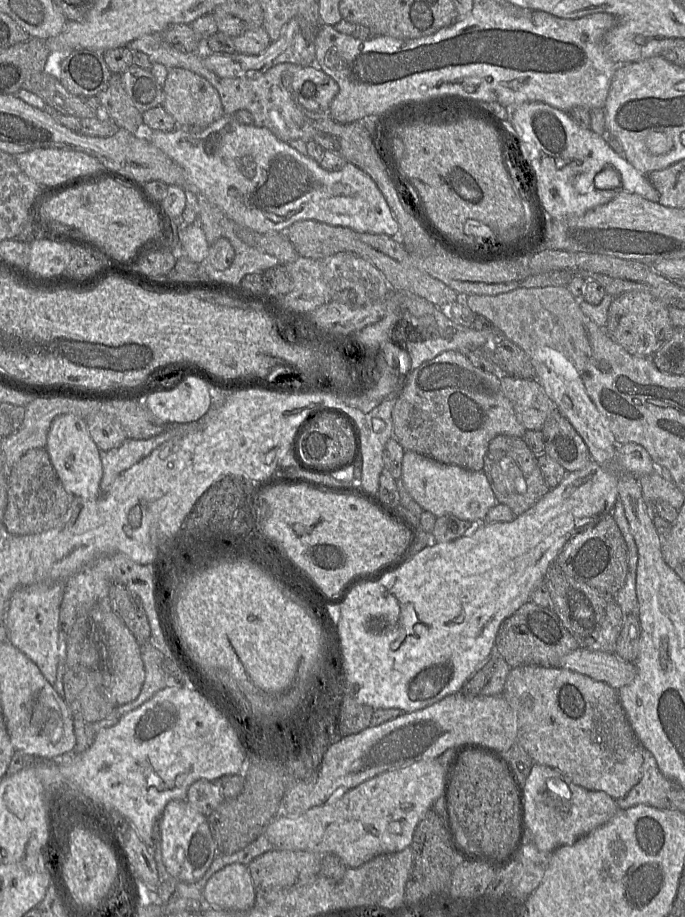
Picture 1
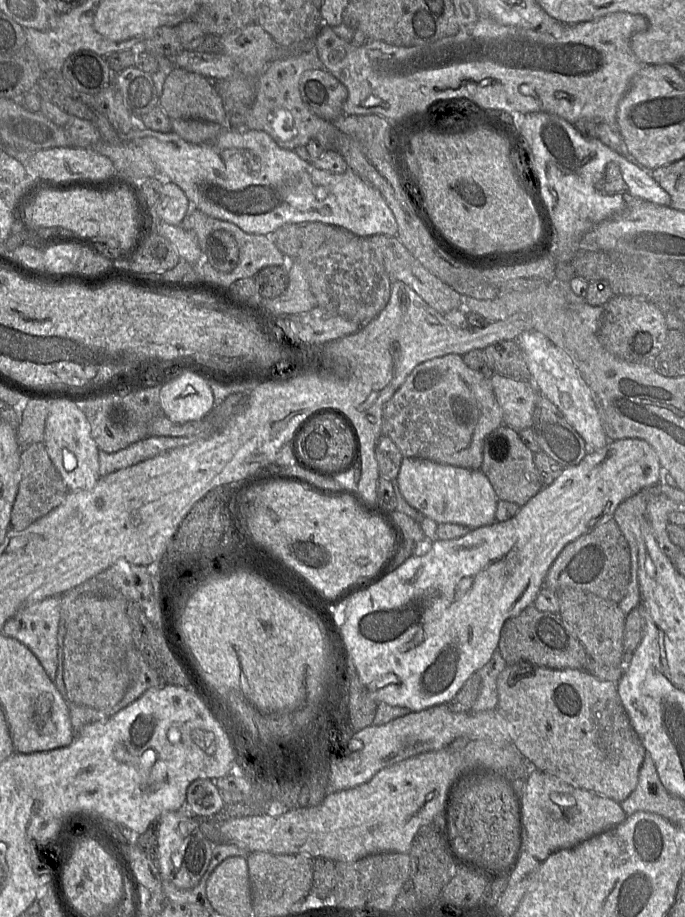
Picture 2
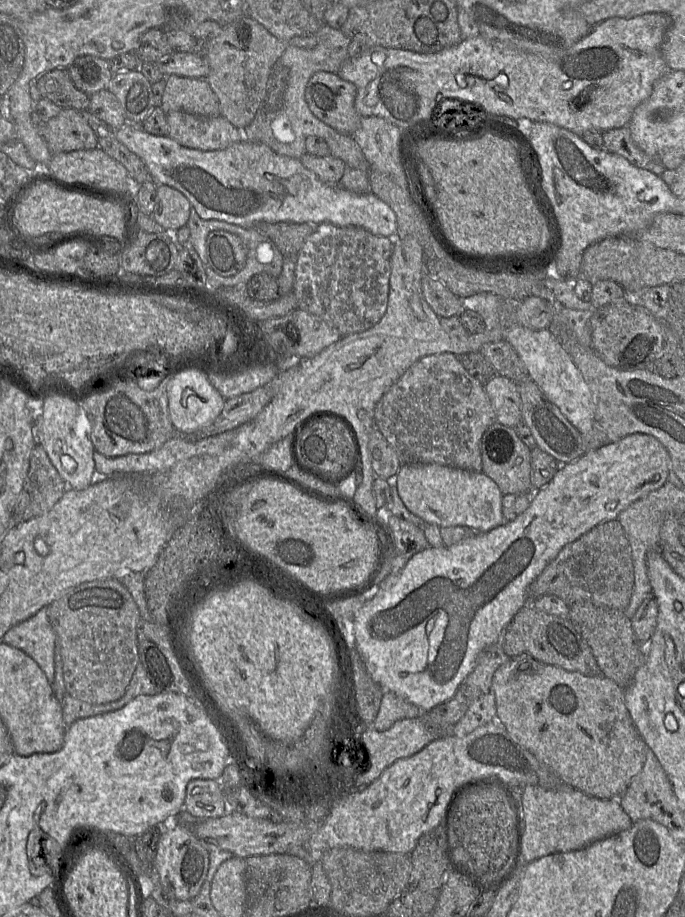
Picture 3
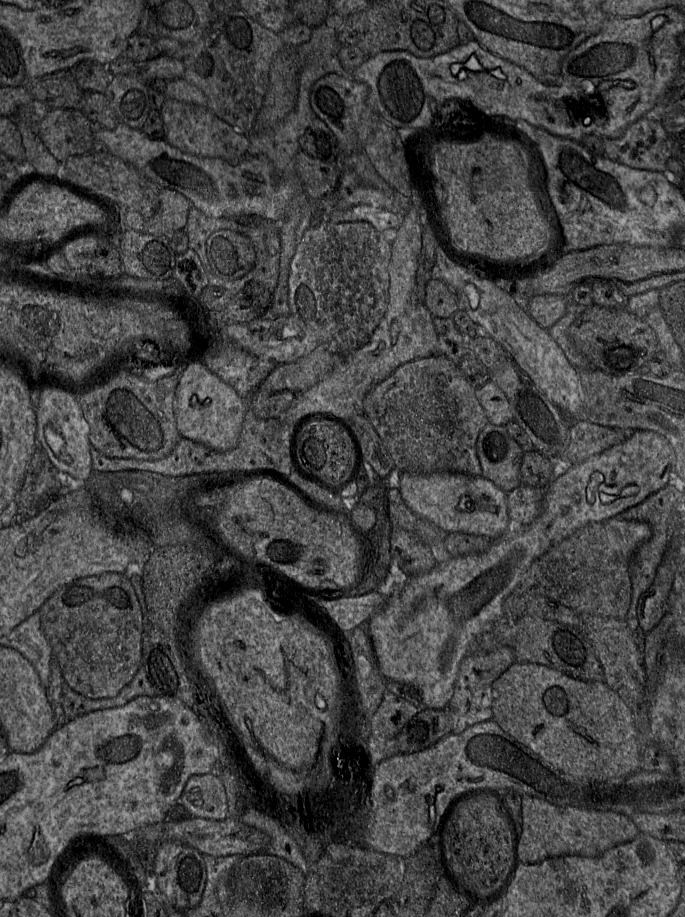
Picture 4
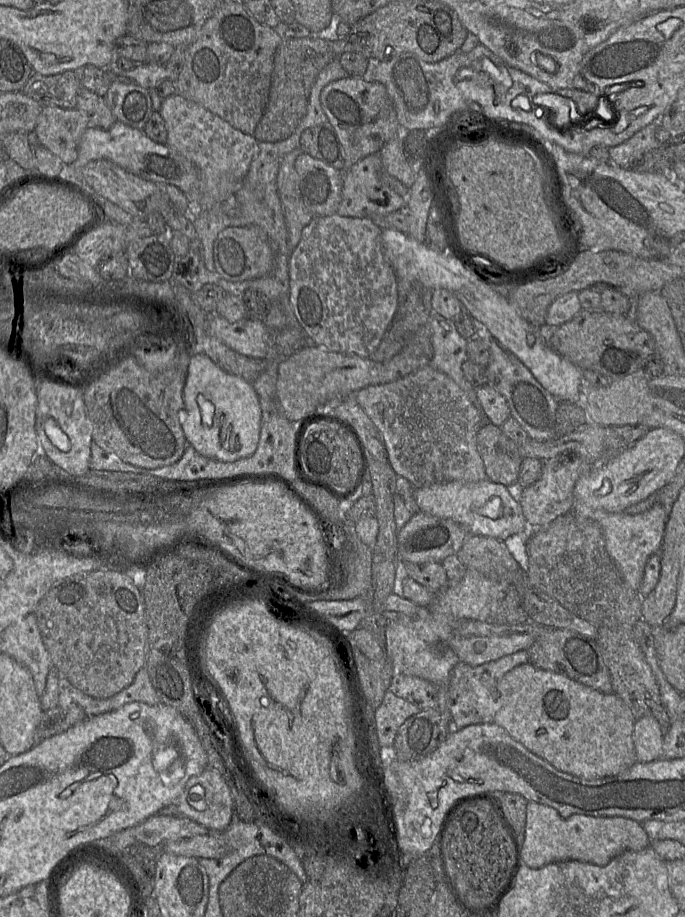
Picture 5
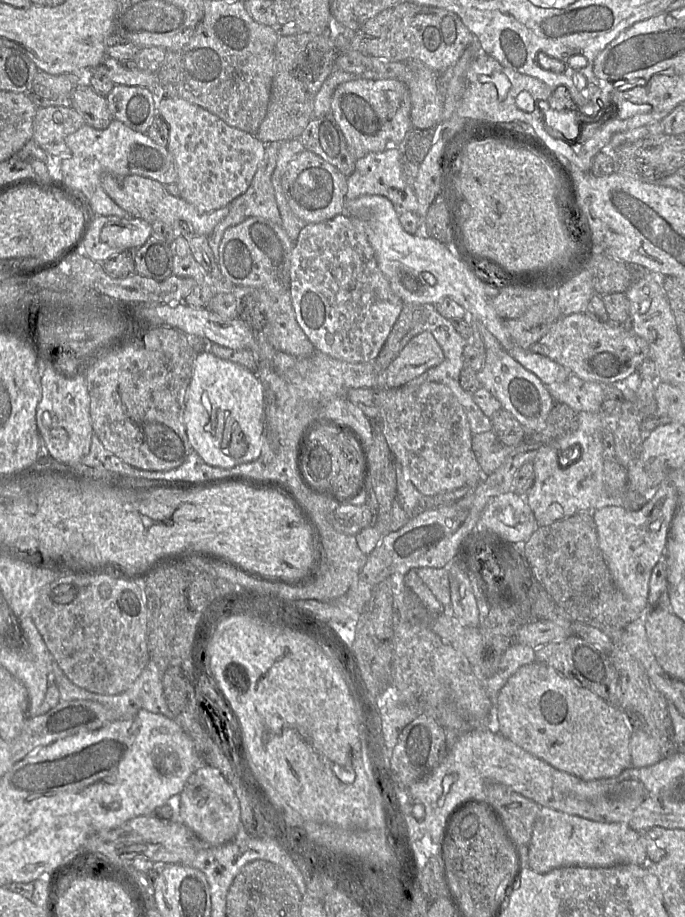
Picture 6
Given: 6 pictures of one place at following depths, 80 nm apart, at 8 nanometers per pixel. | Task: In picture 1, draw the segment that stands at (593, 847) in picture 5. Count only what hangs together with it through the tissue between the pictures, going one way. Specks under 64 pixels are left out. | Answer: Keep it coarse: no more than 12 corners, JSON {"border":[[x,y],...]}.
{"border":[[534,763],[524,824],[544,853],[572,845],[619,810]]}

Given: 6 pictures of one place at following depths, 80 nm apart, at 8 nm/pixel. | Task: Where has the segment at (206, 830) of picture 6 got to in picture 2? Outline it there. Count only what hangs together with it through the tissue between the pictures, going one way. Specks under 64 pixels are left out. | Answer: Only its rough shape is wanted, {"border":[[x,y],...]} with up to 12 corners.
{"border":[[196,779],[186,801],[199,816],[211,816],[225,805],[210,779]]}

